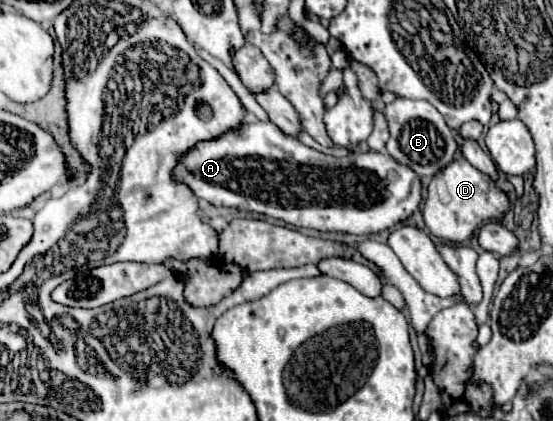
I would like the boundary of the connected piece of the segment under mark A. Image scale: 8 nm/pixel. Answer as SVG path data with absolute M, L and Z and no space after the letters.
M259 104L256 109L255 107L252 108L250 111L245 110L245 121L237 131L229 131L229 133L221 135L219 139L199 143L187 155L183 155L179 165L175 167L175 177L179 181L185 181L199 199L211 201L213 205L219 205L219 207L225 205L225 207L237 207L237 209L245 209L245 211L253 211L253 213L263 213L263 215L281 219L281 221L285 221L289 225L295 225L295 227L309 227L309 229L317 229L317 231L343 231L343 233L353 233L353 235L371 235L371 233L387 231L387 229L407 221L419 209L419 203L423 201L423 197L421 197L421 179L407 165L401 165L399 161L395 161L387 153L377 153L377 151L351 151L345 157L333 157L333 155L315 151L315 149L303 145L297 137L289 137L289 135L281 133L281 129L277 129L277 125L273 125Z

